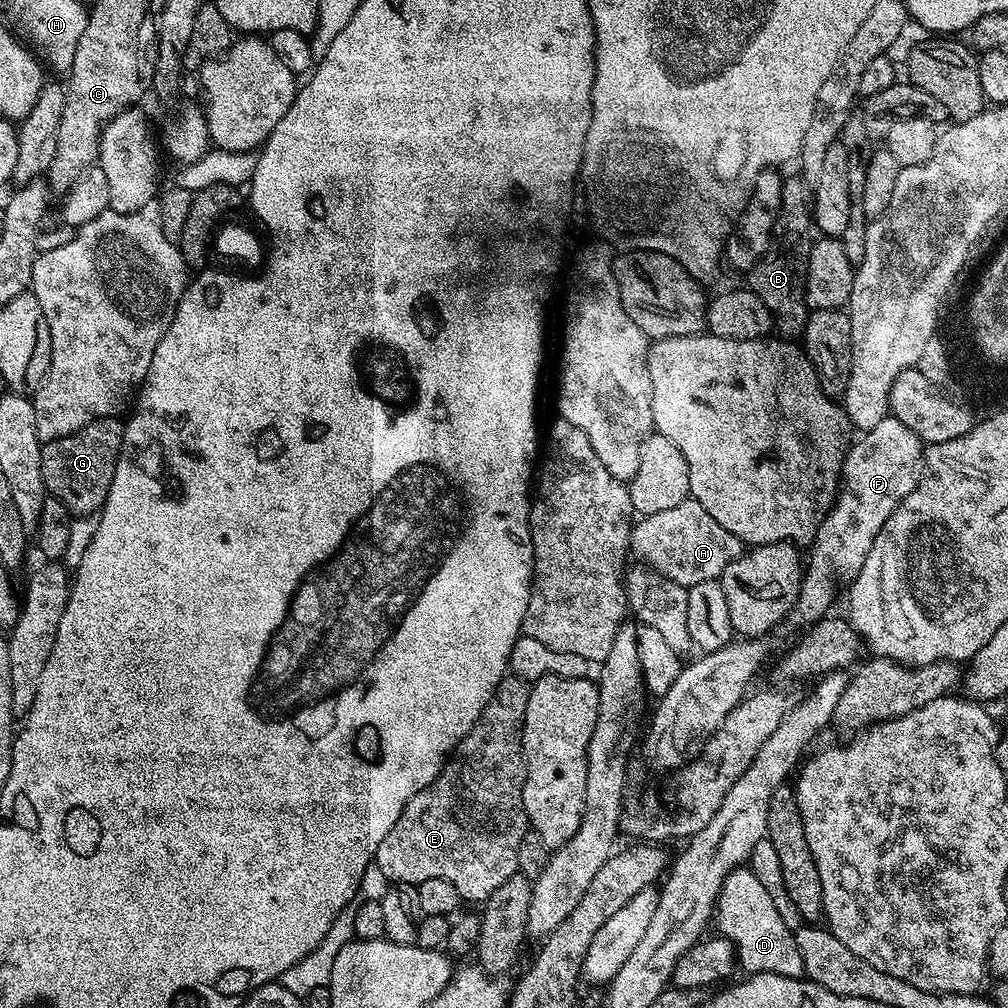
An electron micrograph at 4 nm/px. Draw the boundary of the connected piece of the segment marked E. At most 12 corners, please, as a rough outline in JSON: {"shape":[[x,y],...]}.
{"shape":[[506,674],[374,863],[483,902],[529,835],[530,684]]}

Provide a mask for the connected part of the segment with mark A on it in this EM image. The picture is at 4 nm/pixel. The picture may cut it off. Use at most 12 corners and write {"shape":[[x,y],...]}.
{"shape":[[691,498],[632,525],[630,548],[687,589],[742,541]]}

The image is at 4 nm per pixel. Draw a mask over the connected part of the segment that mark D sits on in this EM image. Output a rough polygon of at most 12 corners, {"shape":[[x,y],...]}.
{"shape":[[735,868],[714,928],[745,973],[805,975],[793,929],[751,868]]}

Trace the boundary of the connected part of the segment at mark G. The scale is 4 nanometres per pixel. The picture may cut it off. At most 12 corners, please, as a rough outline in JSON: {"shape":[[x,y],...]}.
{"shape":[[98,418],[41,447],[45,493],[99,513],[124,441]]}

